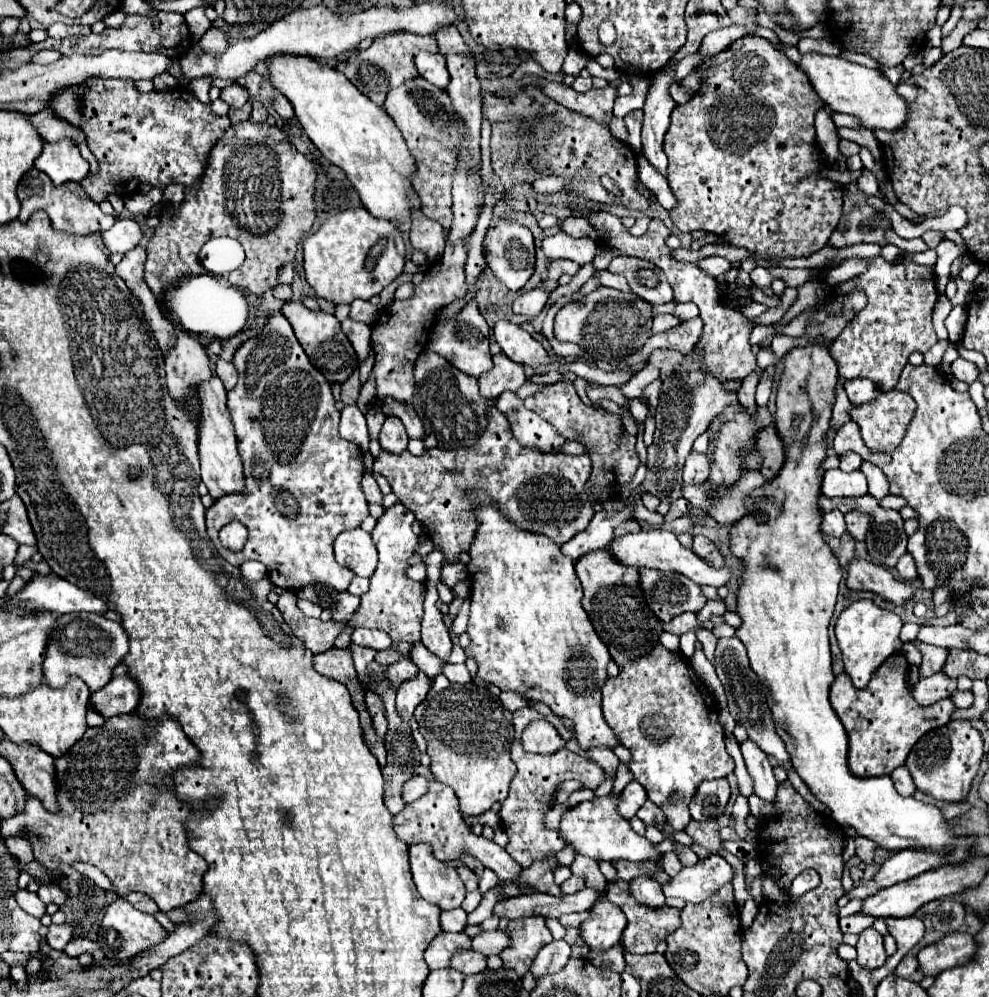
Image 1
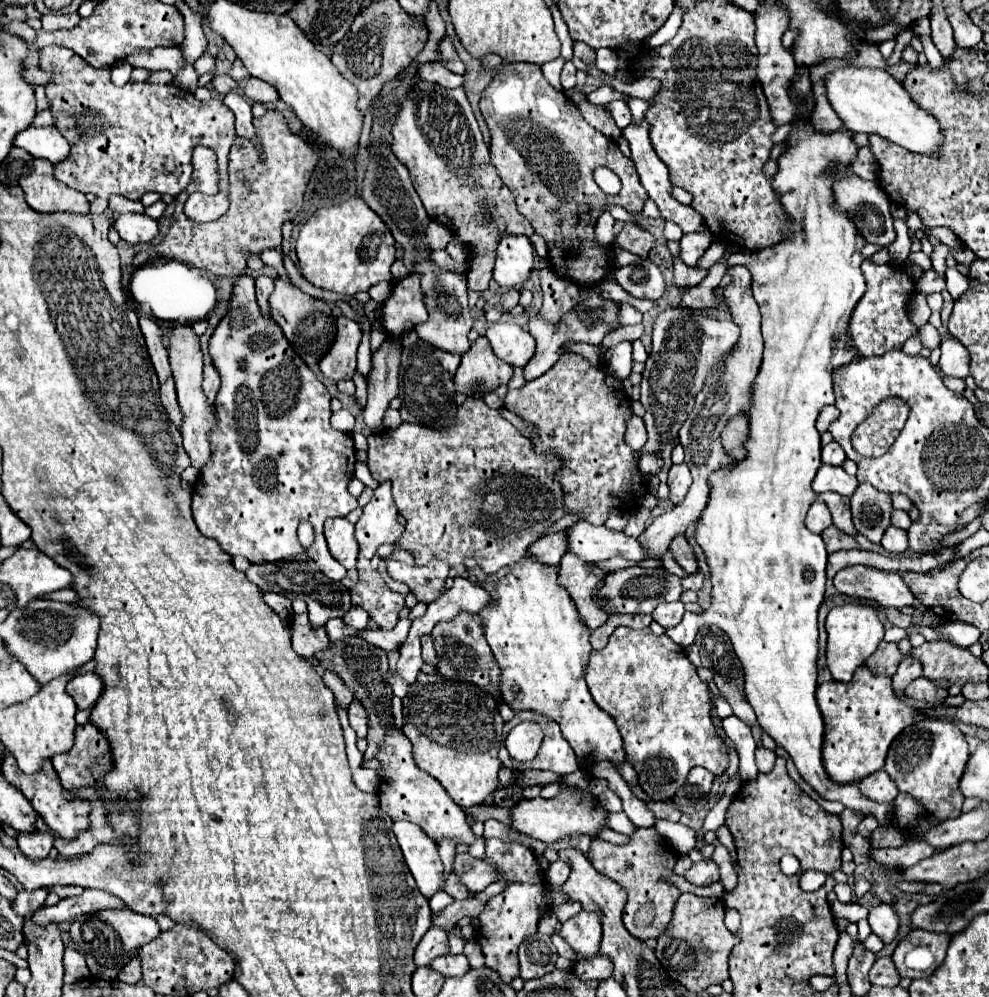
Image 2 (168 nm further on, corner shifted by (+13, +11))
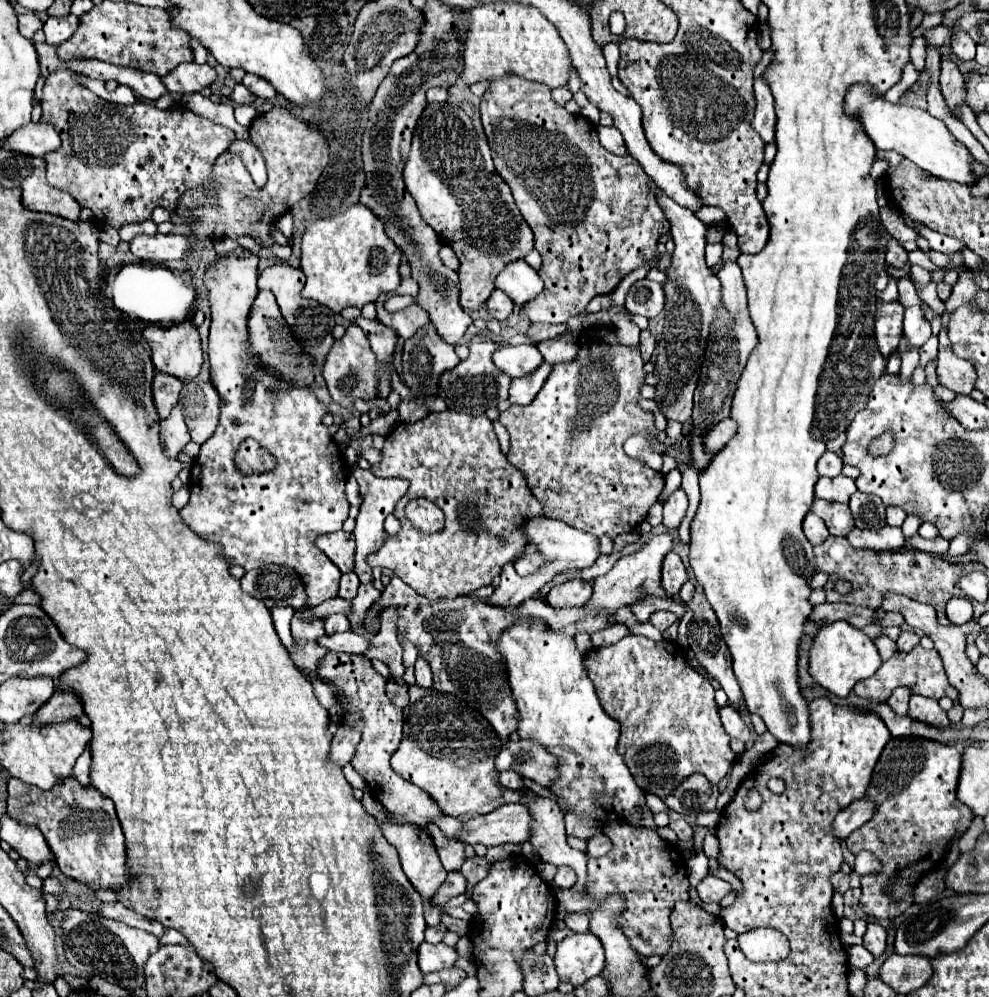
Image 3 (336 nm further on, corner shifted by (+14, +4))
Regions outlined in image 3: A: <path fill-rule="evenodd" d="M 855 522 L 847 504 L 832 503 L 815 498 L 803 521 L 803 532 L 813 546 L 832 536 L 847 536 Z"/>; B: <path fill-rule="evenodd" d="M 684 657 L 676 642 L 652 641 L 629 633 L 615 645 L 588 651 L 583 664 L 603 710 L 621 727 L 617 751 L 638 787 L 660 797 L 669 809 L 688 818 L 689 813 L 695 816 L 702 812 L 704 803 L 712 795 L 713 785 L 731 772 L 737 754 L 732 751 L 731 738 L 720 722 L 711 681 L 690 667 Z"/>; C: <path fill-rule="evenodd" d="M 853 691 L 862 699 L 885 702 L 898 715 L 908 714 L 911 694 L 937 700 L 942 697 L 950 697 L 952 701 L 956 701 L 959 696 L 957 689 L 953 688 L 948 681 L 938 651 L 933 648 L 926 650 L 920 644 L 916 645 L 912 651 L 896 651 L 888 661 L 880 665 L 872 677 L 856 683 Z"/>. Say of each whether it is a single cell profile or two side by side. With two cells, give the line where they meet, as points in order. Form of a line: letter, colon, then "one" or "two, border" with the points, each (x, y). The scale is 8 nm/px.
A: two, border (810, 512), (813, 512), (825, 524), (830, 534)
B: two, border (712, 786), (700, 772), (694, 772), (687, 776), (664, 799)
C: two, border (911, 693), (906, 686), (897, 687), (885, 702)

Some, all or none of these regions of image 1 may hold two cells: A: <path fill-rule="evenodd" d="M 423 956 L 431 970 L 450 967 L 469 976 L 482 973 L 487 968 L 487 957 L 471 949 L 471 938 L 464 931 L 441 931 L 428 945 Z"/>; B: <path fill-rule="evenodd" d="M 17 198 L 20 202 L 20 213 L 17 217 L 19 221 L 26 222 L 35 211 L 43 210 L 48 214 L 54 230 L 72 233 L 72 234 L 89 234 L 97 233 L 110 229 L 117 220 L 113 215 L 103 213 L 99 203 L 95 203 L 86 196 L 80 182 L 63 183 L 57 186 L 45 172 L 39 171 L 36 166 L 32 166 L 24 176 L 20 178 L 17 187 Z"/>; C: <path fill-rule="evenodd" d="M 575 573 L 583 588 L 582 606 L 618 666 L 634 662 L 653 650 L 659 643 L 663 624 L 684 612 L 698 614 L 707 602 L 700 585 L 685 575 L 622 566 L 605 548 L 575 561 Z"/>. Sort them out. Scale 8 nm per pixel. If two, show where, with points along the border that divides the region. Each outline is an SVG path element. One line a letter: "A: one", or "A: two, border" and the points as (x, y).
A: two, border (470, 948), (458, 950), (449, 960), (450, 966)
B: one
C: two, border (639, 569), (638, 583), (644, 597), (644, 602), (663, 623)

